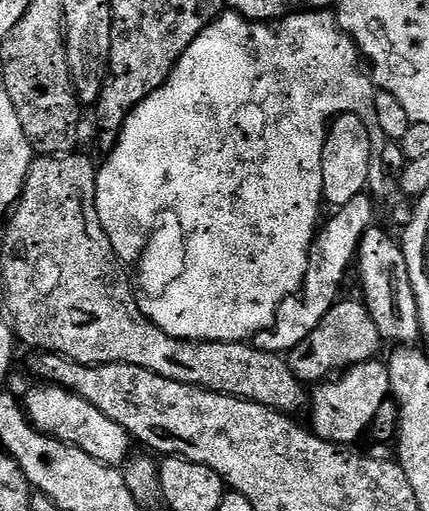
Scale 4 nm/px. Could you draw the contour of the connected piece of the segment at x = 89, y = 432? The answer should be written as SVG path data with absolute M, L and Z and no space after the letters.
M36 385L28 396L23 396L24 410L29 419L44 435L52 435L64 443L74 445L82 449L82 453L90 453L98 461L102 461L108 467L123 468L133 454L134 440L132 434L122 425L110 421L102 409L94 409L90 401L68 391L65 387L55 385Z

